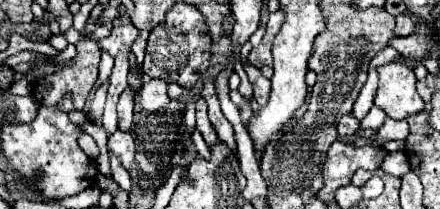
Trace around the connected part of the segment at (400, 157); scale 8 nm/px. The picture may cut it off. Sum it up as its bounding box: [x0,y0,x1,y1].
[382,151,410,177]

